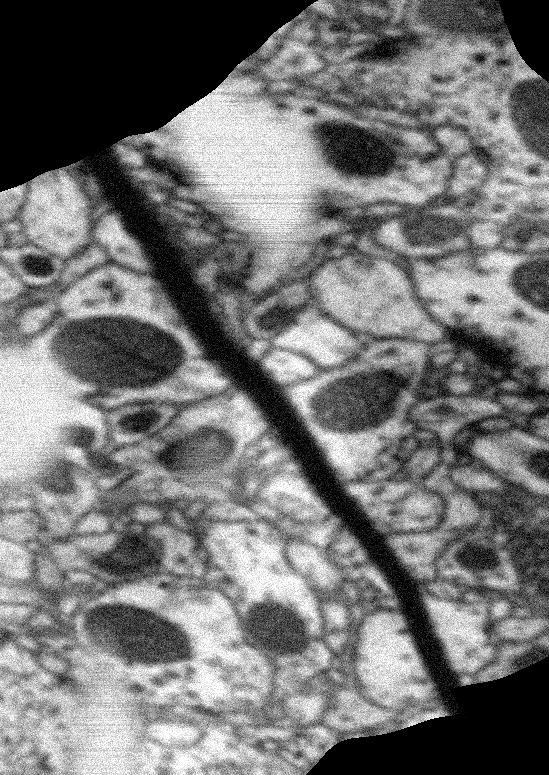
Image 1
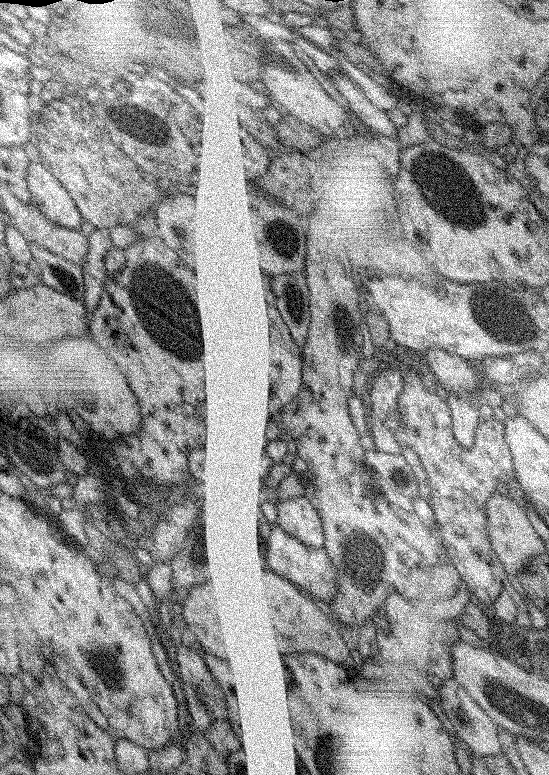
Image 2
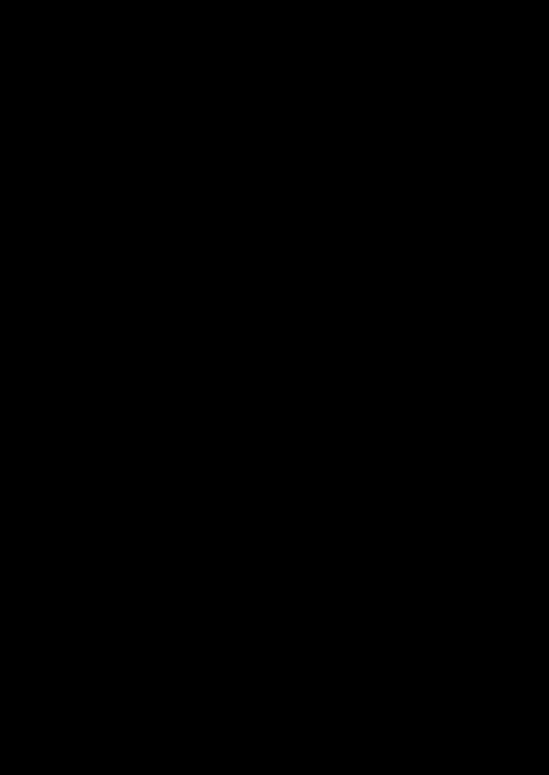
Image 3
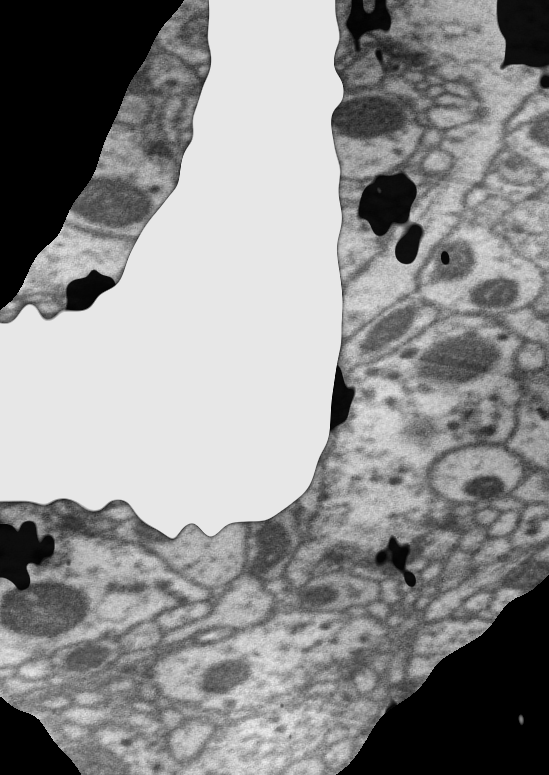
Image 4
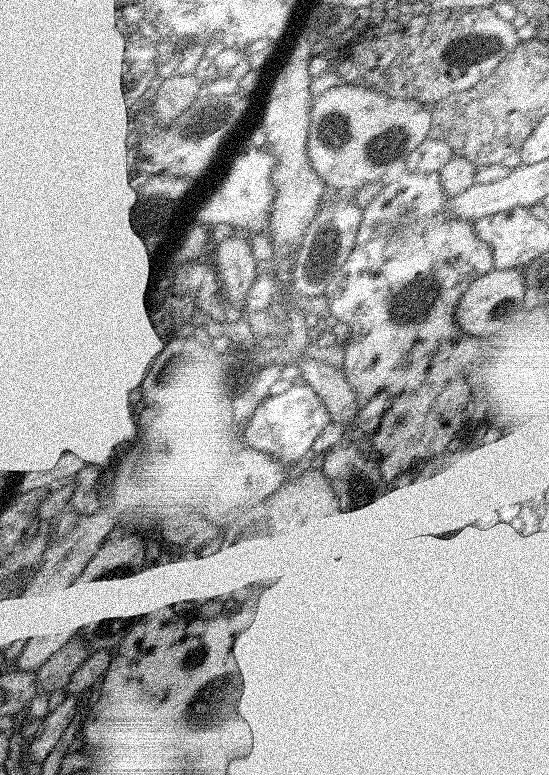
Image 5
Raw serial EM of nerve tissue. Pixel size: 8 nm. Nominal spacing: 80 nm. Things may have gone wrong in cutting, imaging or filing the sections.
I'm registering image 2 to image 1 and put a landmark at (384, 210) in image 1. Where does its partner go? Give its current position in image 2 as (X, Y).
(166, 666)

